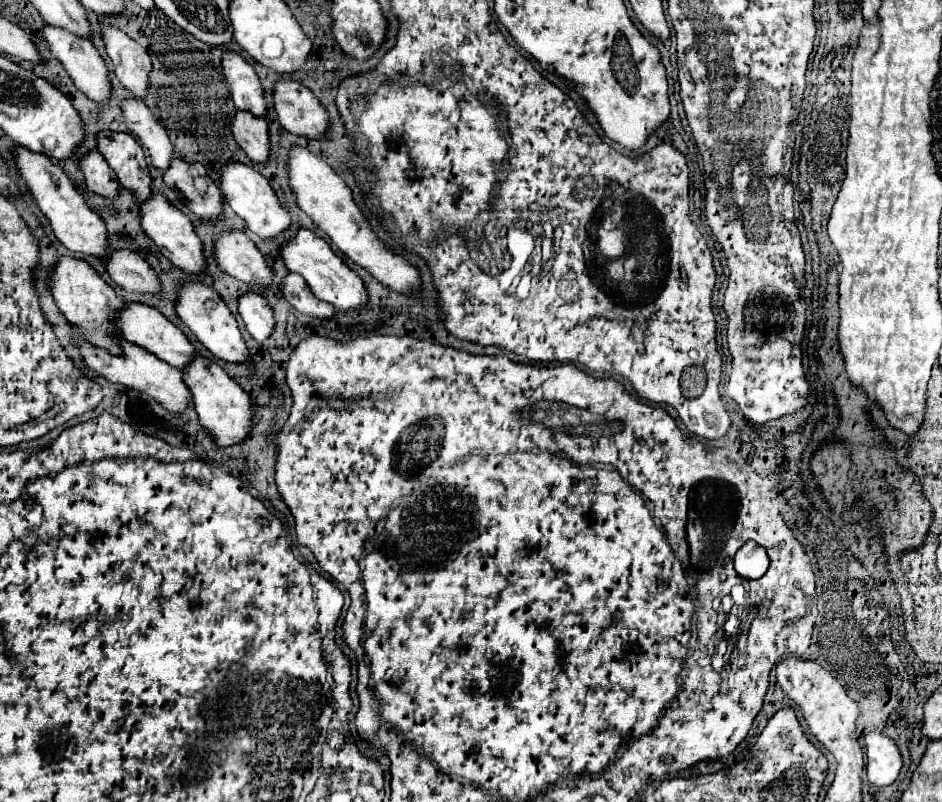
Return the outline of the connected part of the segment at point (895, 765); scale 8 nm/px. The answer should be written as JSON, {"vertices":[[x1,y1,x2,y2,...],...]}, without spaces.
{"vertices":[[866,733,866,773,872,785,892,785,902,769,902,755,892,739,882,733]]}

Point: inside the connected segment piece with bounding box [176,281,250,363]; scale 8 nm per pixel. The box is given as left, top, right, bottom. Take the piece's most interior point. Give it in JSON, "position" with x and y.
{"position":[206,315]}

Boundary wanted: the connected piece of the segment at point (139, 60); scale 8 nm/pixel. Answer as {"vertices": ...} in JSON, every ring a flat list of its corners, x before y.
{"vertices":[[104,25,102,37,108,49,108,57,114,63,114,75,132,93,134,99,142,101,150,85,148,83,148,75,152,71,150,55,146,53,144,47,140,47,134,39,130,39,116,27]]}

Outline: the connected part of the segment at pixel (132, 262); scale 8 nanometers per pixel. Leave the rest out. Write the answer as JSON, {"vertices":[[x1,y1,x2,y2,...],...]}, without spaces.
{"vertices":[[114,251,112,261,108,261,106,269,112,281,126,291,146,293,154,297,160,295,160,279,156,271,132,251]]}

